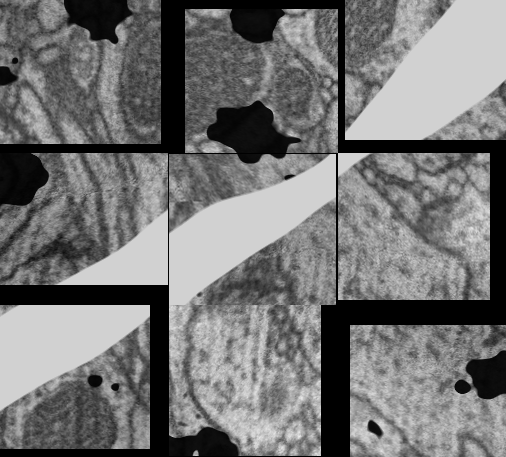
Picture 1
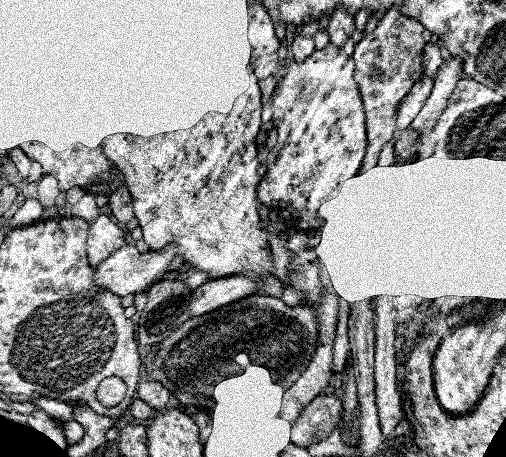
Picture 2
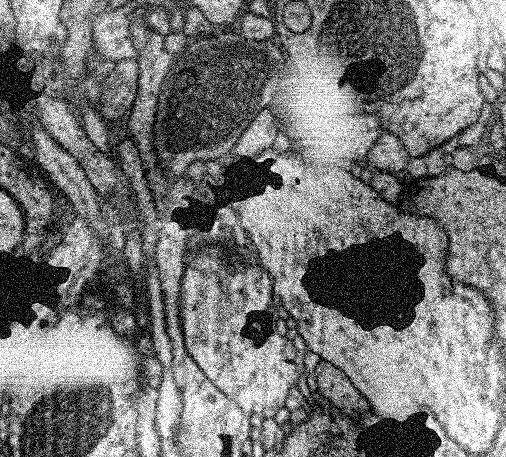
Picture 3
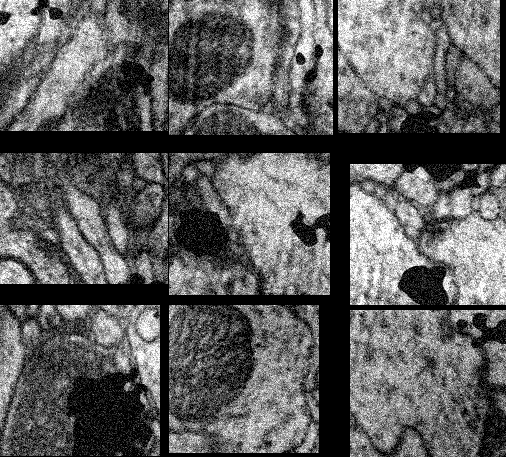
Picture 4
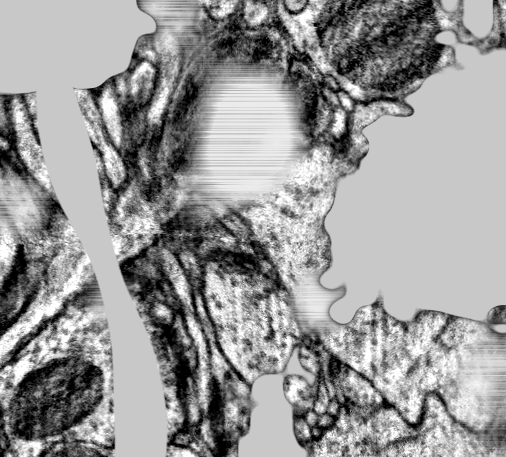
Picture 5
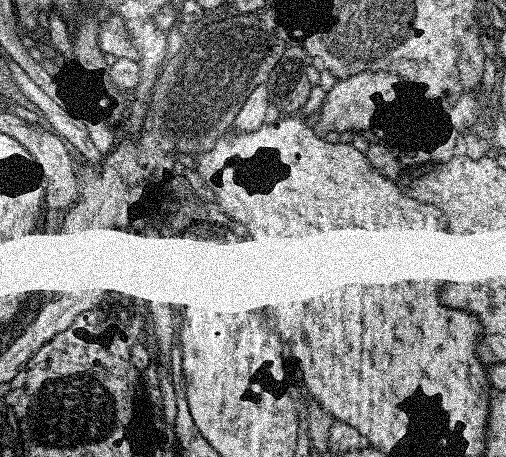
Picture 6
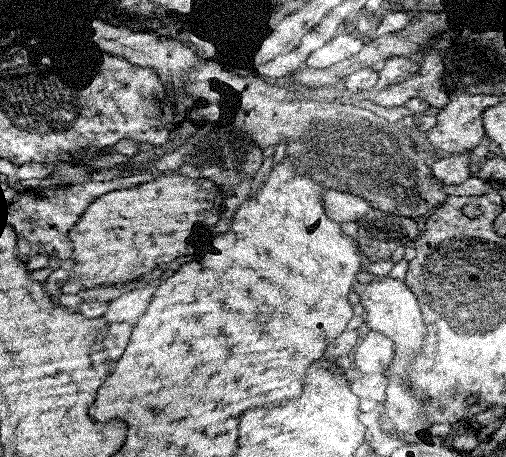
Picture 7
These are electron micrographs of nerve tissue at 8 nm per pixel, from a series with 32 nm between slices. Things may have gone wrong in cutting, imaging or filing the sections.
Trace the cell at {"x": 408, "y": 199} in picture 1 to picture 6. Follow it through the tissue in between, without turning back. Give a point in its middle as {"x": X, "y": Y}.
{"x": 388, "y": 167}

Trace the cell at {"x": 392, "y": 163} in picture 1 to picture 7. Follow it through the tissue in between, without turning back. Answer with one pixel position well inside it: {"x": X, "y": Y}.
{"x": 374, "y": 353}

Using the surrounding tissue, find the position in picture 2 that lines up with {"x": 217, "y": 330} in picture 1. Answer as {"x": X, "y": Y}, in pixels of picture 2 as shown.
{"x": 317, "y": 194}

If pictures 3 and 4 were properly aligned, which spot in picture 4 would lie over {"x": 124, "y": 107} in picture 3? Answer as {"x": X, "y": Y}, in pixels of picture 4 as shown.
{"x": 146, "y": 224}

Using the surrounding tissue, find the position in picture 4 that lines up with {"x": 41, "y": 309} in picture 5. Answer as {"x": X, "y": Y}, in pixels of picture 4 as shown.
{"x": 42, "y": 108}

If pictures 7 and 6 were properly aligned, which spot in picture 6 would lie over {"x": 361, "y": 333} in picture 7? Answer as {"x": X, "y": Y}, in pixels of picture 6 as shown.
{"x": 374, "y": 138}

